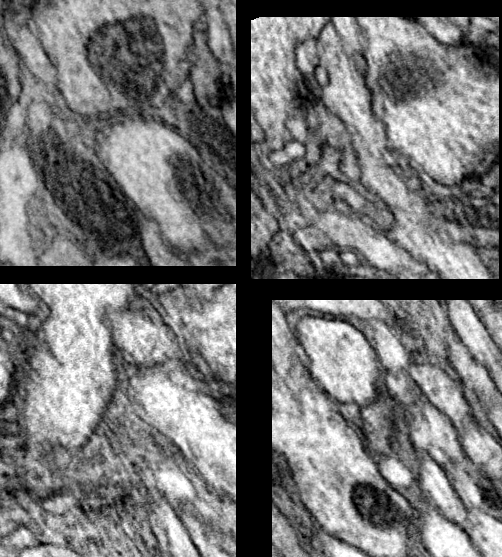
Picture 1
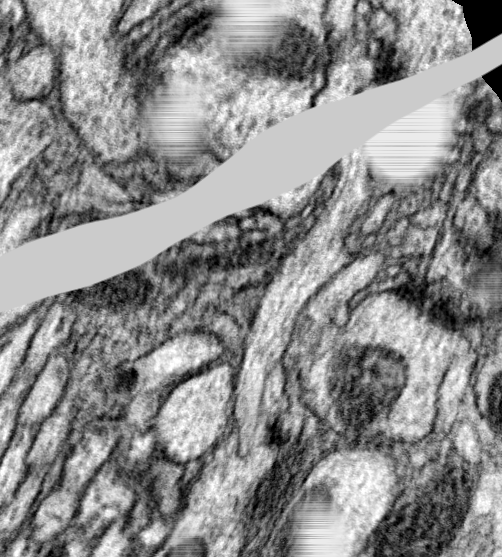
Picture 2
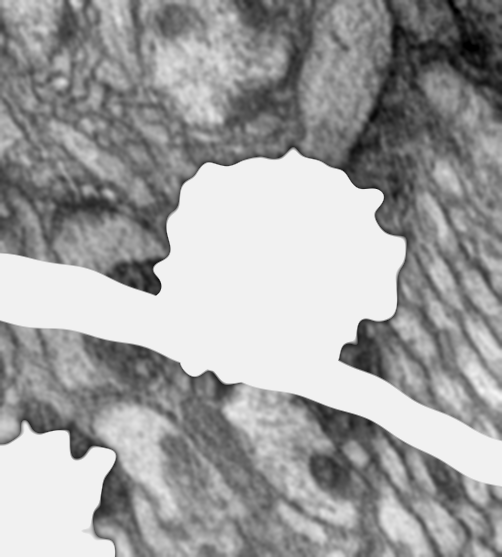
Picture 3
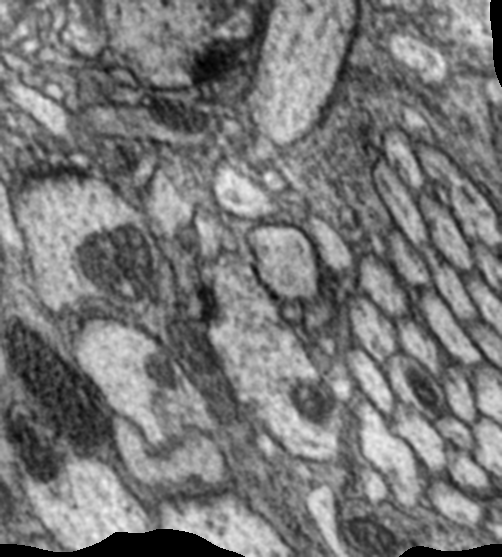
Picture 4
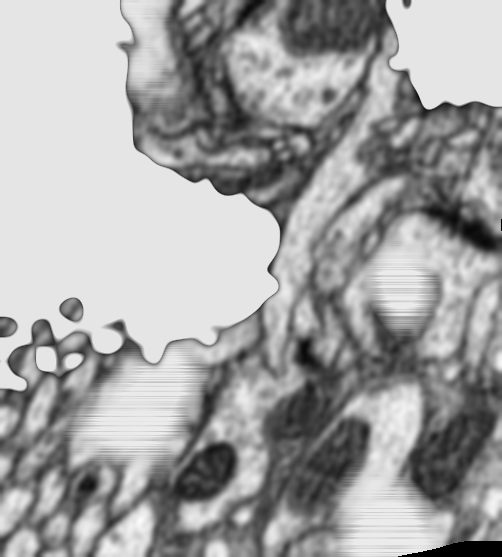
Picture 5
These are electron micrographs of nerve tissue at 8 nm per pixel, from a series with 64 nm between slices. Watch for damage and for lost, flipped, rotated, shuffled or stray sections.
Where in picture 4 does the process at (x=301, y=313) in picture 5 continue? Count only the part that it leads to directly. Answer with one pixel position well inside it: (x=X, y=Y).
(x=209, y=229)

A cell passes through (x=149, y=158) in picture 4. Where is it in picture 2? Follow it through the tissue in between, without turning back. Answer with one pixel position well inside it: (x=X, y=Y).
(x=340, y=315)

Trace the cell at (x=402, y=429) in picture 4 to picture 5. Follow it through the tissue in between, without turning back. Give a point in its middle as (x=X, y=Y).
(x=87, y=527)

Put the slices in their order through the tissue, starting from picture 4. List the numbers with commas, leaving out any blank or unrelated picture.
4, 3, 1, 2, 5

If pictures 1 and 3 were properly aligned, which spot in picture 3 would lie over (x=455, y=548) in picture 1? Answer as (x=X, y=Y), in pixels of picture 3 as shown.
(x=409, y=535)

